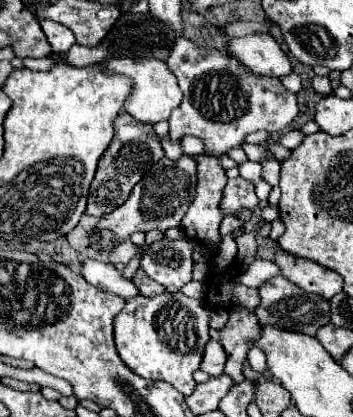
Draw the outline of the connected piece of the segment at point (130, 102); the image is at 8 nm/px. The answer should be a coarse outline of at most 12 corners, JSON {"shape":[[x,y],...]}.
{"shape":[[105,58],[133,88],[125,112],[145,124],[181,104],[173,72],[157,58]]}

